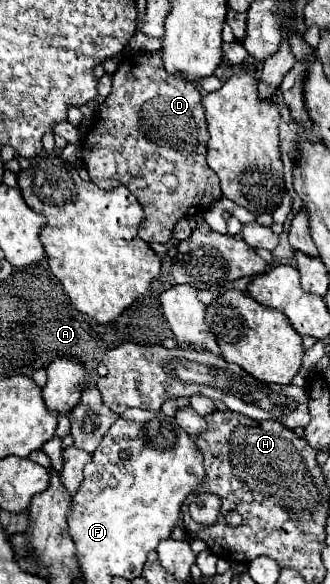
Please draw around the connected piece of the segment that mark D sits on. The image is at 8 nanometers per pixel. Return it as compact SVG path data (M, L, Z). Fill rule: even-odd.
M137 53L121 61L117 73L113 75L113 89L109 97L99 105L91 131L81 143L83 163L91 175L91 181L101 189L115 189L125 185L141 203L145 219L139 223L139 237L145 243L167 243L175 223L183 217L195 217L209 209L209 201L221 197L221 187L217 175L205 163L207 151L207 123L201 105L201 95L197 87L187 83L183 77L171 77L163 69L161 53Z

